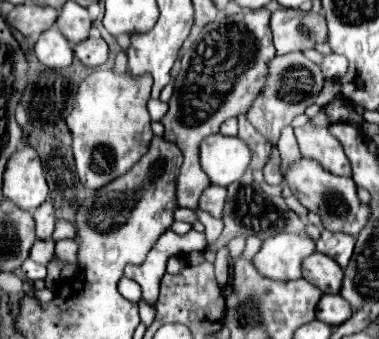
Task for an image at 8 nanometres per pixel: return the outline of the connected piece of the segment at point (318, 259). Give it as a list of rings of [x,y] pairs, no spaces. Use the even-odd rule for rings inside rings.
[[[314,252],[312,256],[308,256],[308,260],[304,260],[302,274],[308,282],[316,284],[326,294],[340,292],[342,288],[342,278],[344,278],[342,268],[336,264],[336,260],[320,252]]]

